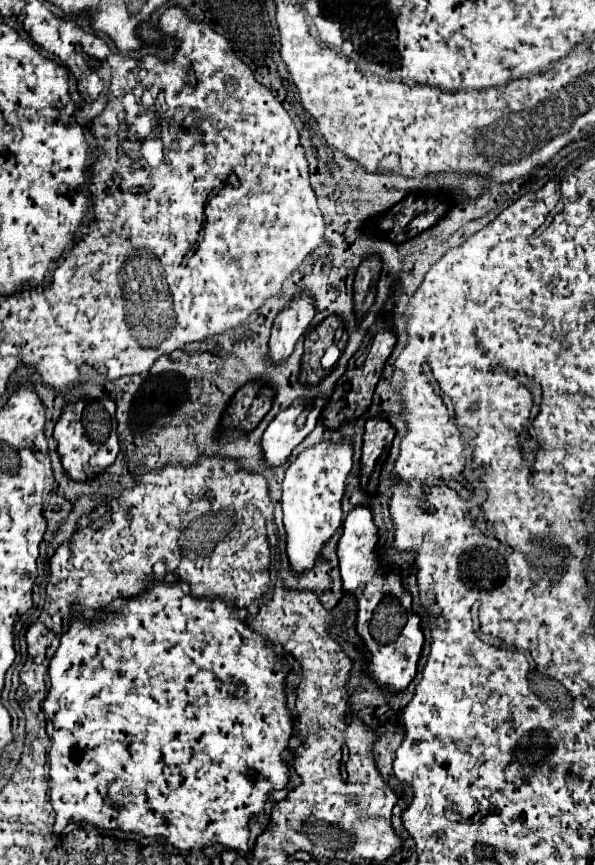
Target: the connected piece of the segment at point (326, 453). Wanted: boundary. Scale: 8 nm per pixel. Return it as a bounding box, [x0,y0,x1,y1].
[283,441,351,575]

